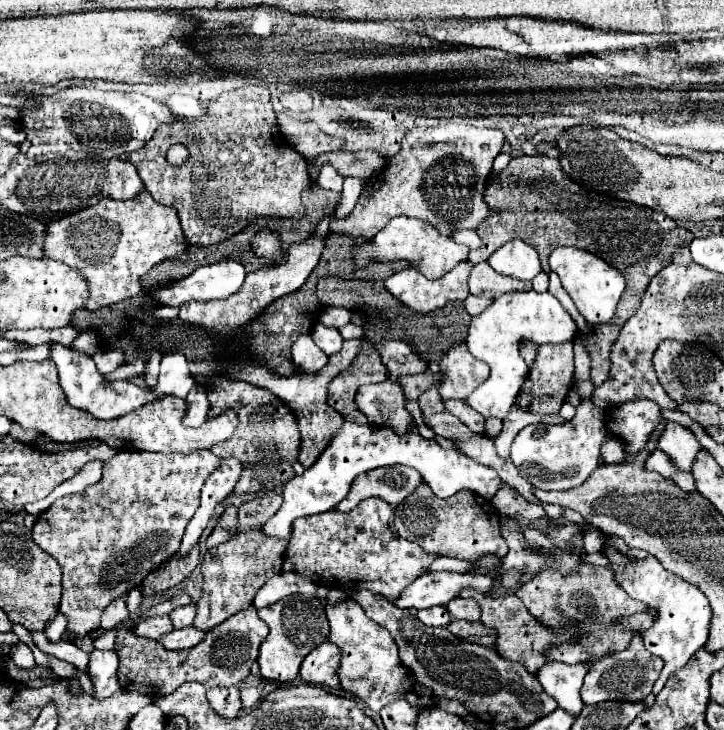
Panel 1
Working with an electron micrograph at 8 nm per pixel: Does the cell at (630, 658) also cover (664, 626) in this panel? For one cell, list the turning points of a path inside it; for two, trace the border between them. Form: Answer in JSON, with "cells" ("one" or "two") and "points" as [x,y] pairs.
{"cells":"two","points":[[642,634],[647,651],[664,661],[664,667],[660,677],[653,686],[652,693]]}

